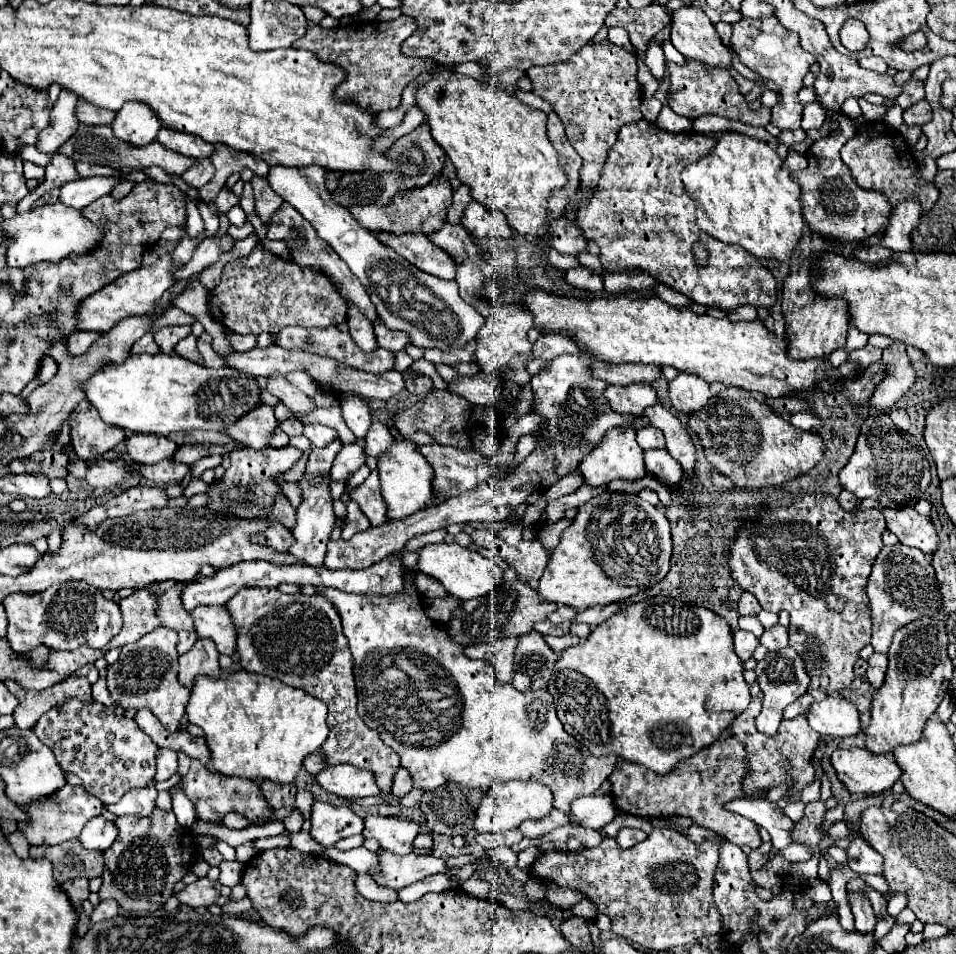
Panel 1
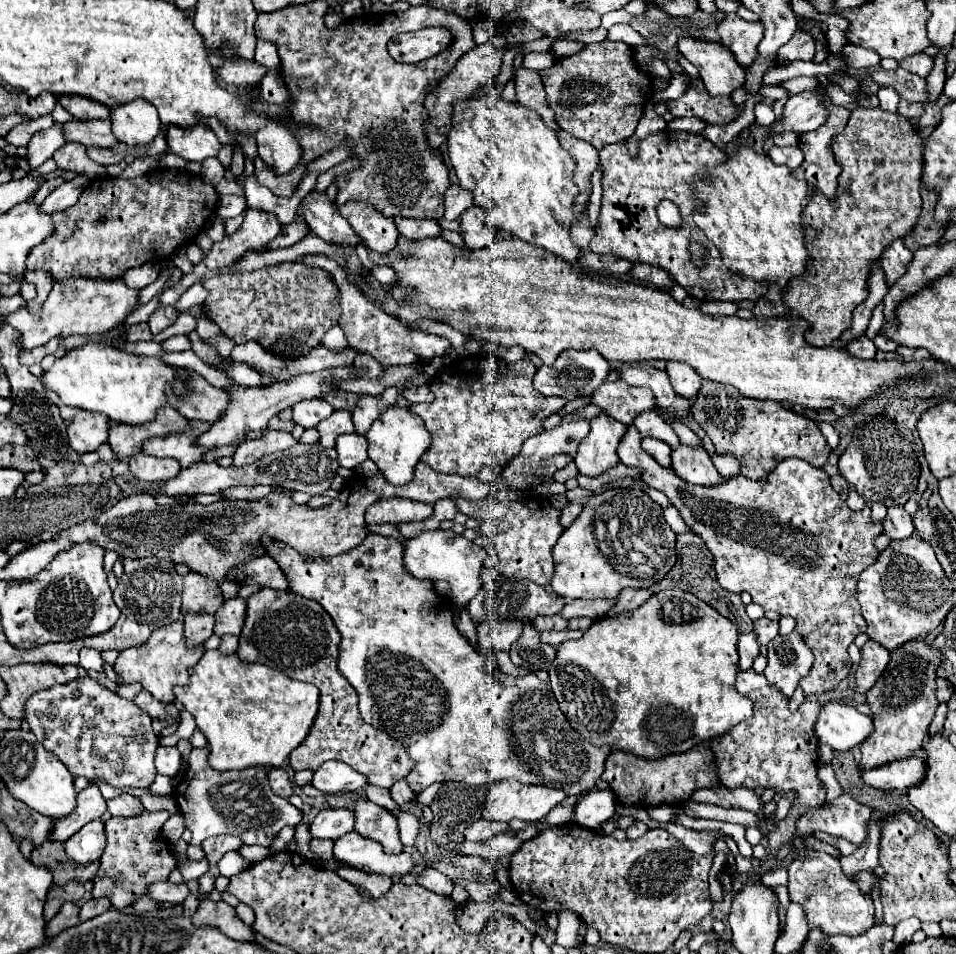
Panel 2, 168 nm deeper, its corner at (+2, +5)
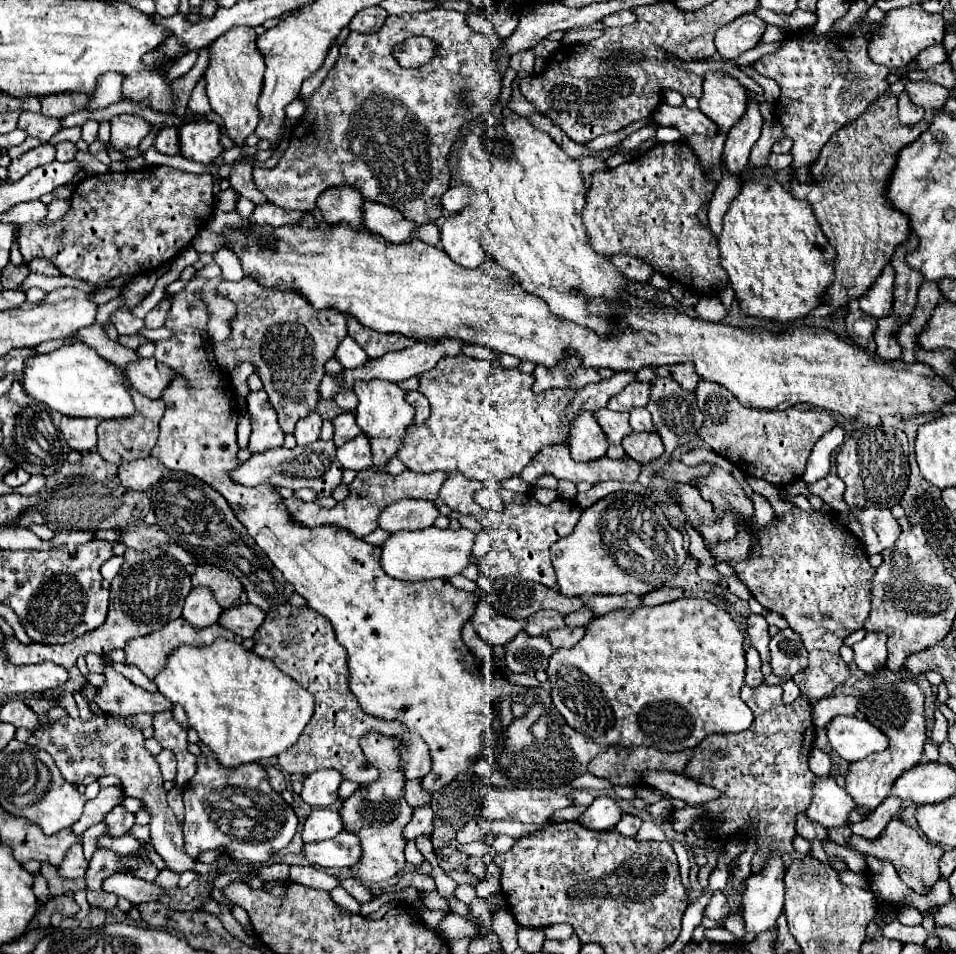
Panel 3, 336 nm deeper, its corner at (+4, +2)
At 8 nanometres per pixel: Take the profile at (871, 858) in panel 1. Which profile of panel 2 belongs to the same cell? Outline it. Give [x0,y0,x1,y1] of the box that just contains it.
[796,792,872,846]

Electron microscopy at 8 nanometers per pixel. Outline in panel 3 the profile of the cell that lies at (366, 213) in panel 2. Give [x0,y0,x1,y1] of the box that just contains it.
[316,187,364,229]

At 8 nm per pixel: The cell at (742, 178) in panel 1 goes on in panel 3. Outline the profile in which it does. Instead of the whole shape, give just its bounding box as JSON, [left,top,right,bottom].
[718,177,834,321]

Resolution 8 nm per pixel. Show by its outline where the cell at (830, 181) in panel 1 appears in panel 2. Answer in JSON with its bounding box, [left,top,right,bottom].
[792,98,850,198]

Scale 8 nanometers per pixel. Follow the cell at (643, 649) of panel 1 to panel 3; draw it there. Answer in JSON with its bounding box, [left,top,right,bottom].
[546,597,754,753]

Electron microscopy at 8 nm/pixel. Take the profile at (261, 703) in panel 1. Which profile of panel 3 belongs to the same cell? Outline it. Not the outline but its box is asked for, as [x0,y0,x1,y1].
[154,639,314,769]

